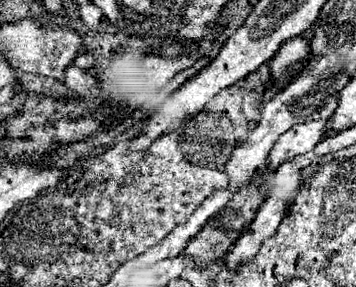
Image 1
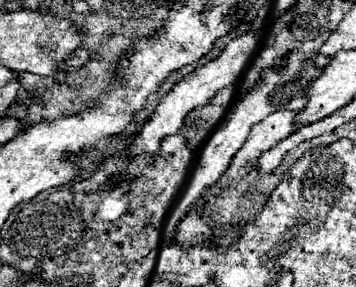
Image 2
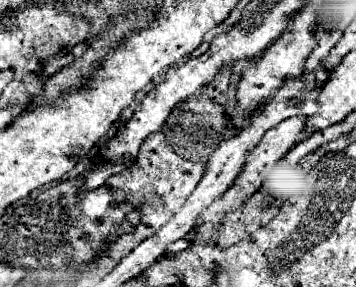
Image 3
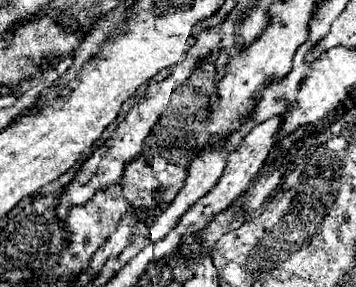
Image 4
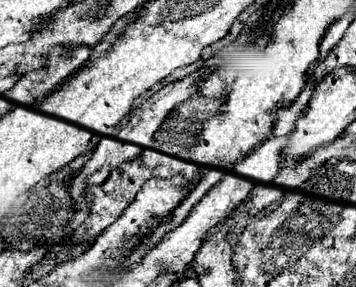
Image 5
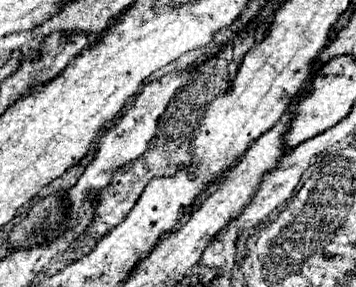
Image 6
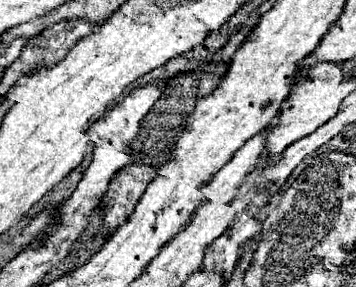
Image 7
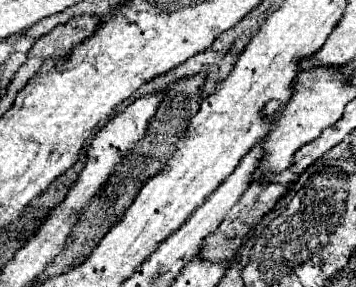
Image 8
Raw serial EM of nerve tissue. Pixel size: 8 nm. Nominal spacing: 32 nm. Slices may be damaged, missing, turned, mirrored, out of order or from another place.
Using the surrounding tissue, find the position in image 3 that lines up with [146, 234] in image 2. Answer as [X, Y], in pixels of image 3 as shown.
[131, 228]

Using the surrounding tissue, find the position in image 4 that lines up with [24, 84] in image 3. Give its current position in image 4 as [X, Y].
[8, 104]

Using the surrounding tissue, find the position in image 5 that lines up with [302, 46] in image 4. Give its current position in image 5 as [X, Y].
[311, 64]

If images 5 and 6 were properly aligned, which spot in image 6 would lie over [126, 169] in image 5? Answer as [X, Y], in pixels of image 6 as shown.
[130, 170]

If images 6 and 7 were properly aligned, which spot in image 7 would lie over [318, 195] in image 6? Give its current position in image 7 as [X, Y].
[305, 195]

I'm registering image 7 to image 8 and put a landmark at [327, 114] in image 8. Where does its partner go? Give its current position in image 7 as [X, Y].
[321, 111]

